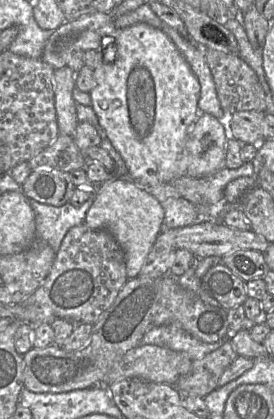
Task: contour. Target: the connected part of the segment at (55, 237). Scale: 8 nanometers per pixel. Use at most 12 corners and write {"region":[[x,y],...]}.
{"region":[[99,186],[80,207],[30,200],[37,239],[57,253],[67,232],[84,224]]}

